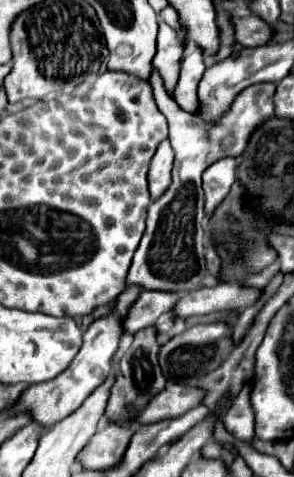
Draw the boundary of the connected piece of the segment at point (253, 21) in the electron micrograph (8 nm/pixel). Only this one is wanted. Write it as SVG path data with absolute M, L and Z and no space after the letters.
M258 16L232 18L232 28L234 28L234 42L244 48L262 46L272 36L272 28L266 22L262 22Z

